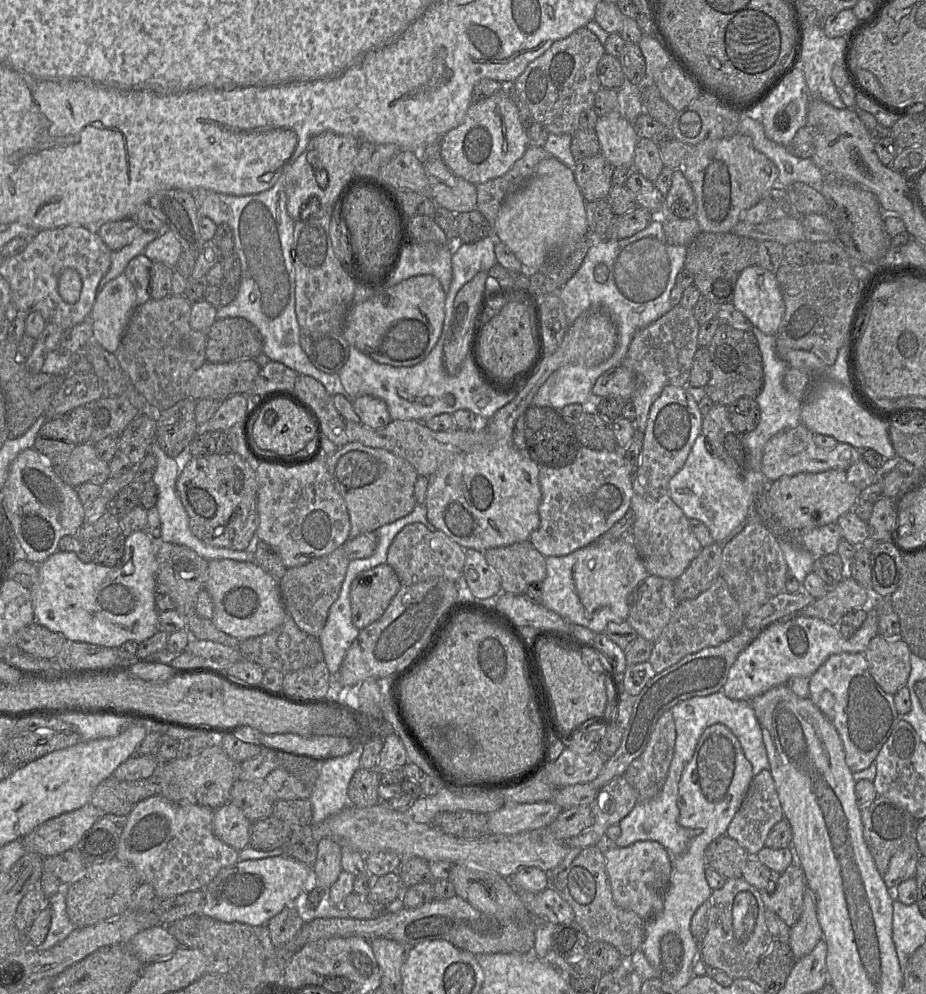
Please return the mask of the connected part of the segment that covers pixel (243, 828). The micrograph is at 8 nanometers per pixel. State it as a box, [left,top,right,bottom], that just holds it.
[212,802,252,851]

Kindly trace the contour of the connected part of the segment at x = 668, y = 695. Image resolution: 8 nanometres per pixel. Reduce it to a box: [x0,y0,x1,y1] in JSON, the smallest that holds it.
[588,628,761,790]

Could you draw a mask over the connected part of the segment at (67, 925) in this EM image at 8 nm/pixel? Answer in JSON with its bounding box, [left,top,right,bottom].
[37,887,75,951]

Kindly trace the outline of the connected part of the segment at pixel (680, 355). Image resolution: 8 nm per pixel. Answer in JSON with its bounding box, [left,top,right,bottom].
[621,305,699,434]

